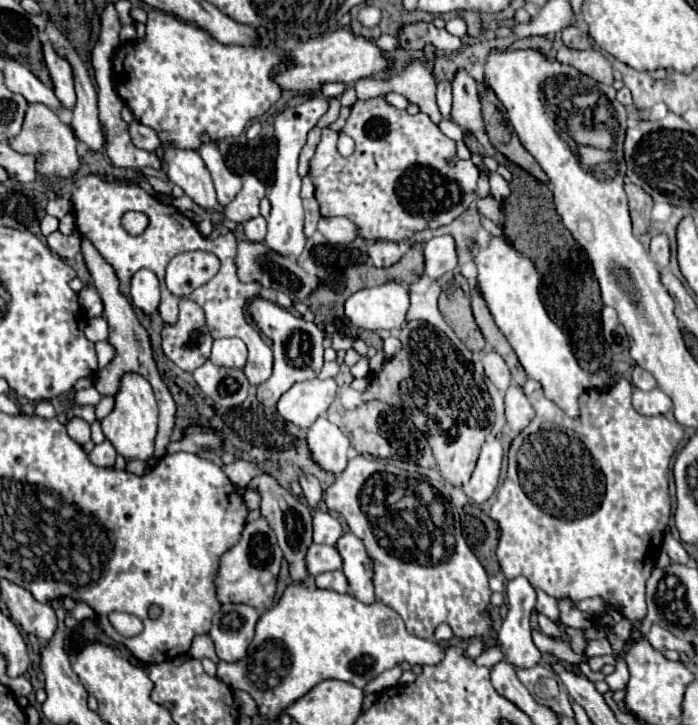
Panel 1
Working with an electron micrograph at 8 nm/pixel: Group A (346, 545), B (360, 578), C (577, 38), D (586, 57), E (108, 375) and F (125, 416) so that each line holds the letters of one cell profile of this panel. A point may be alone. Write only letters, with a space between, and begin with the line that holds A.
A B
C
D
E
F

